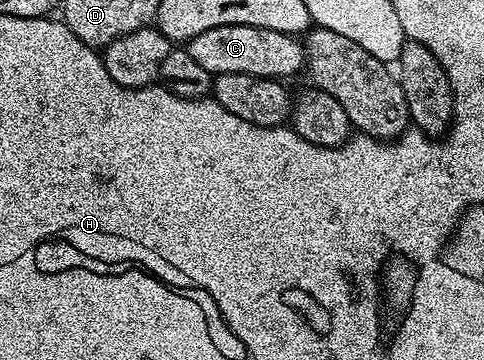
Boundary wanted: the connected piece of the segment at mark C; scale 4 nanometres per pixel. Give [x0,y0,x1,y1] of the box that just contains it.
[187,25,305,81]

